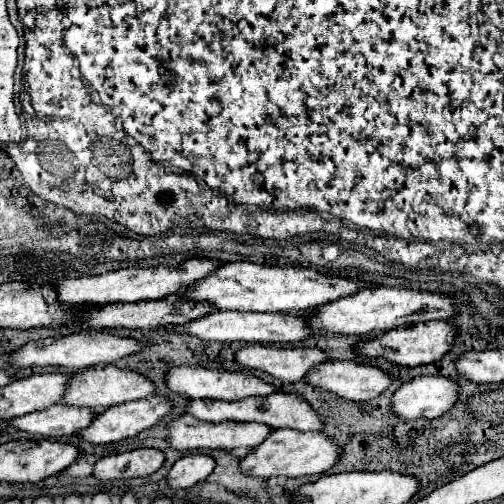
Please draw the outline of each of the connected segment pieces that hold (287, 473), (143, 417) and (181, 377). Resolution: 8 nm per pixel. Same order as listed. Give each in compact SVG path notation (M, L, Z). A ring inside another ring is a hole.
M291 428L273 430L261 444L257 444L245 458L241 458L241 472L257 478L301 478L329 470L339 458L339 448L323 432L297 432Z
M147 396L133 402L123 402L111 406L93 418L89 428L75 432L77 438L83 438L91 444L111 444L125 438L137 436L141 430L151 428L169 412L171 404L165 396Z
M177 366L169 368L165 374L165 384L173 394L185 396L185 398L209 398L209 400L243 400L247 396L265 396L275 392L275 386L263 382L257 376L247 374L235 374L227 370L215 370L215 368L199 368L199 366Z

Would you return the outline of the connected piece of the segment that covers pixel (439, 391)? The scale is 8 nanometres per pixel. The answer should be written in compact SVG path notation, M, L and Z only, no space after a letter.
M417 376L399 386L393 394L389 412L399 420L437 418L457 400L459 382L445 376Z

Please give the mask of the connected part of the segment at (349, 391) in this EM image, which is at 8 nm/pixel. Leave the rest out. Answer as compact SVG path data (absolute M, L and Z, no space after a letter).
M325 360L325 364L317 364L317 368L309 370L305 382L313 388L333 392L343 400L367 402L391 384L391 376L367 364Z

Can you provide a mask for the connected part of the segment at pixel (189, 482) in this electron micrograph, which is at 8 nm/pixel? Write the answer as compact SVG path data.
M189 454L177 460L169 474L167 474L167 486L177 488L191 488L197 482L205 480L215 468L215 460L207 454Z

